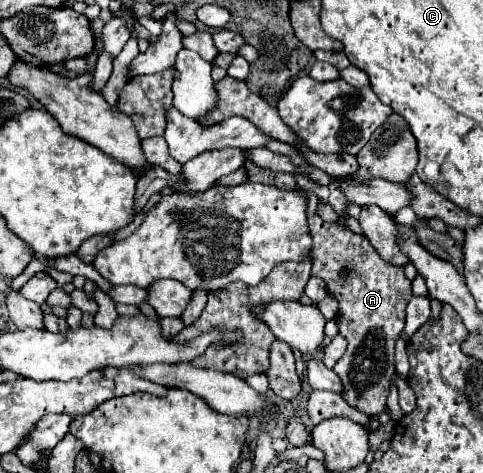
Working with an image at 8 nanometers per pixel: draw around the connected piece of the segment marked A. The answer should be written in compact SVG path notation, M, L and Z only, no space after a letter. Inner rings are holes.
M308 192L308 224L314 238L312 276L328 284L328 292L338 300L340 334L348 338L346 354L336 362L334 372L344 382L342 398L368 416L378 416L386 408L390 378L394 376L394 342L406 324L406 304L412 298L410 280L400 266L380 258L366 236L344 230L338 224L324 222L316 212L318 196ZM348 268L350 276L340 280L340 270Z

